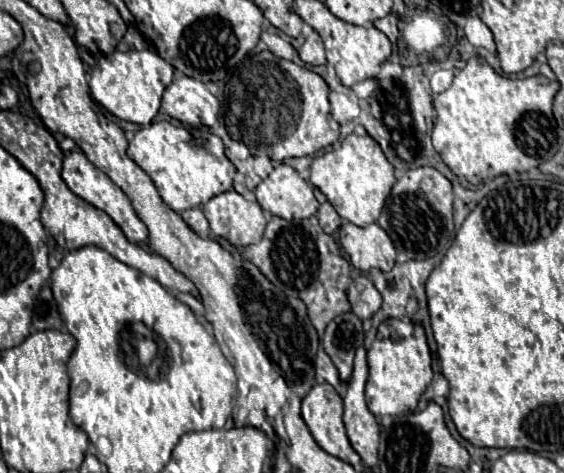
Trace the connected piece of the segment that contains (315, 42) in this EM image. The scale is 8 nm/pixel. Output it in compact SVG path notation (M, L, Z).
M312 32L306 38L306 42L298 50L298 54L310 66L322 66L322 64L326 64L326 50L324 50L324 44L322 44L322 40L320 40L320 36L316 32Z

